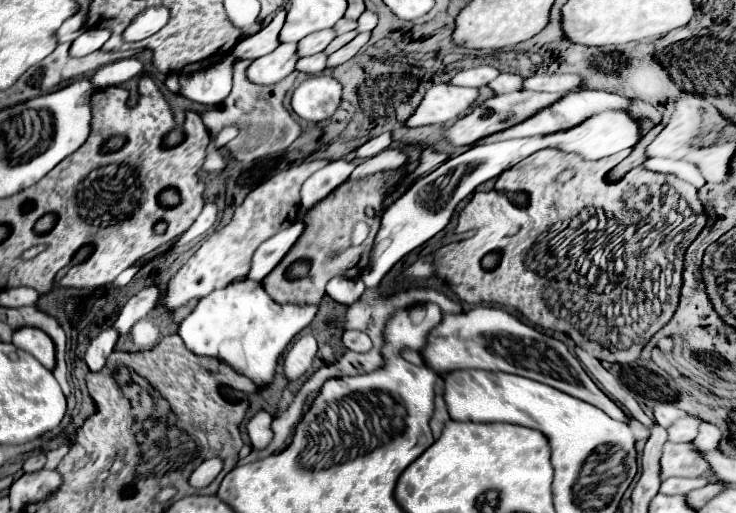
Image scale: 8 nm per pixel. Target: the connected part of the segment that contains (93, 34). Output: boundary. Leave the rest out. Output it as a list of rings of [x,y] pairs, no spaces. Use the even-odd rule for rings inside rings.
[[[100,27],[88,29],[88,31],[84,31],[84,33],[72,43],[70,55],[72,55],[72,57],[84,57],[86,53],[92,53],[92,51],[100,49],[100,47],[110,39],[111,35],[110,29],[100,29]]]

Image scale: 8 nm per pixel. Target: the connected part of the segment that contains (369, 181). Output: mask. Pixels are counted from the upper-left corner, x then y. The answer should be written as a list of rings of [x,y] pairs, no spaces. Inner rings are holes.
[[[402,165],[398,169],[368,175],[364,179],[348,179],[346,183],[336,187],[326,199],[322,199],[322,203],[316,203],[304,217],[304,225],[306,225],[304,235],[294,243],[292,251],[286,253],[286,259],[282,259],[282,263],[278,263],[278,267],[274,267],[274,271],[262,281],[266,293],[278,303],[288,303],[288,305],[298,305],[298,307],[320,305],[320,299],[324,297],[324,287],[332,277],[336,277],[336,275],[348,277],[346,271],[350,271],[358,265],[362,267],[364,257],[366,257],[366,265],[368,265],[374,237],[380,229],[380,219],[384,213],[384,199],[404,179],[406,171],[408,171],[408,165]],[[368,205],[372,205],[376,209],[374,219],[364,217],[364,209]],[[358,221],[364,221],[370,227],[370,233],[362,245],[352,243],[352,229]],[[296,261],[310,263],[310,271],[306,277],[294,277],[294,279],[288,277],[288,267]]]

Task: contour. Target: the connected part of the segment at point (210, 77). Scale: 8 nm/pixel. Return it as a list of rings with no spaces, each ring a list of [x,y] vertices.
[[[226,55],[220,63],[192,75],[180,75],[180,95],[202,105],[218,105],[232,89],[232,73],[238,57]]]

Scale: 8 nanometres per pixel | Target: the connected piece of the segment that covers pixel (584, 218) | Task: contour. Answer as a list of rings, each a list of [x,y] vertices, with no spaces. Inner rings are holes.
[[[542,149],[534,155],[530,155],[528,159],[520,161],[518,165],[514,165],[512,169],[504,171],[498,181],[496,181],[496,189],[490,193],[474,193],[474,197],[468,201],[468,205],[460,211],[460,219],[458,219],[458,227],[456,233],[472,233],[472,237],[466,237],[462,241],[444,245],[438,255],[436,255],[436,273],[440,279],[444,279],[446,283],[450,283],[450,287],[458,293],[458,297],[462,301],[468,303],[502,303],[508,307],[516,307],[532,325],[544,327],[544,329],[552,329],[552,331],[560,331],[564,335],[568,335],[570,339],[574,339],[574,343],[582,349],[586,349],[588,353],[592,353],[594,357],[602,359],[602,361],[610,361],[610,363],[636,363],[640,359],[642,349],[646,347],[646,343],[672,319],[672,315],[678,309],[678,301],[680,301],[680,287],[682,287],[682,273],[684,273],[684,255],[686,255],[686,245],[692,243],[702,229],[708,223],[708,215],[706,209],[702,205],[702,201],[694,195],[698,195],[696,187],[692,187],[690,183],[674,177],[674,175],[660,175],[660,173],[652,173],[648,169],[636,167],[632,171],[628,171],[622,179],[618,181],[610,181],[608,175],[610,171],[622,161],[622,157],[606,157],[606,159],[598,159],[598,161],[586,161],[576,153],[564,153],[560,149]],[[566,169],[572,169],[574,175],[560,183],[558,175]],[[500,191],[512,193],[512,199],[508,199],[506,195],[500,195]],[[488,253],[498,253],[498,265],[494,269],[484,269],[482,267],[482,259]]]

